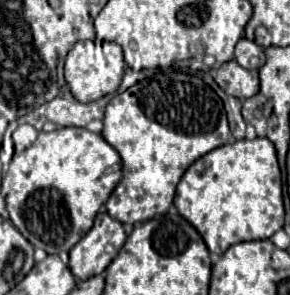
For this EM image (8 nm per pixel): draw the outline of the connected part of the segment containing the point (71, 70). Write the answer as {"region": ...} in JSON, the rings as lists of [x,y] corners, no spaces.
{"region":[[[78,41],[66,57],[66,67],[64,67],[66,83],[72,91],[72,95],[80,103],[90,103],[90,101],[96,101],[96,99],[108,95],[108,93],[116,93],[116,89],[122,81],[125,68],[122,48],[114,42],[106,43],[106,47],[108,49],[106,49],[106,57],[104,57],[104,53],[98,55],[94,41]]]}

